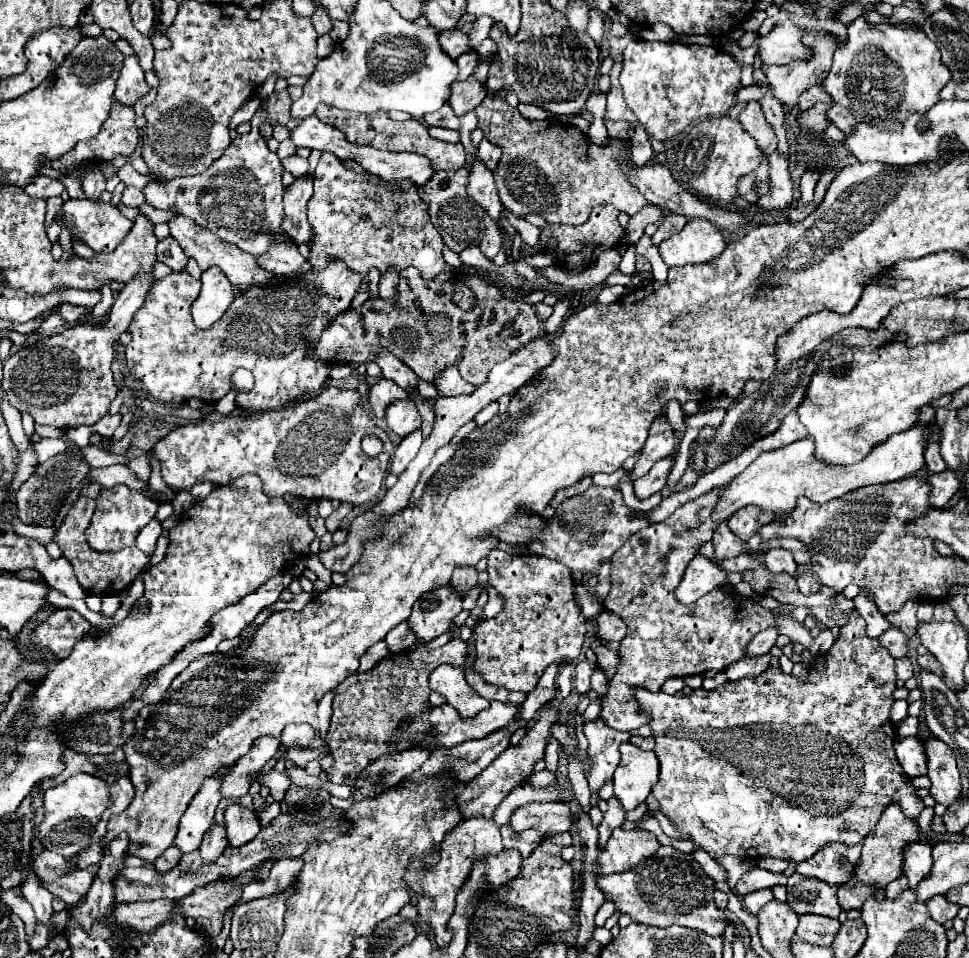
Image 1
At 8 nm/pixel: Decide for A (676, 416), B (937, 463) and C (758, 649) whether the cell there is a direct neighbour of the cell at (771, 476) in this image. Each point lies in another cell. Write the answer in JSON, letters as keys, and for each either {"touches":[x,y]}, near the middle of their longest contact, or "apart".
{"A":"apart","B":{"touches":[926,449]},"C":"apart"}

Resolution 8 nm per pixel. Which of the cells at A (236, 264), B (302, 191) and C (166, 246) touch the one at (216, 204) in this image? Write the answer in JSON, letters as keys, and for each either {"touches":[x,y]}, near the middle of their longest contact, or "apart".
{"A":{"touches":[215,233]},"B":{"touches":[282,210]},"C":"apart"}

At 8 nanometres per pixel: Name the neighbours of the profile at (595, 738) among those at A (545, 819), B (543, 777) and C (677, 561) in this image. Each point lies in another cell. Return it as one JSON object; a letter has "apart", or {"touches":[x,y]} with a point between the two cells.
{"A":"apart","B":"apart","C":{"touches":[611,726]}}

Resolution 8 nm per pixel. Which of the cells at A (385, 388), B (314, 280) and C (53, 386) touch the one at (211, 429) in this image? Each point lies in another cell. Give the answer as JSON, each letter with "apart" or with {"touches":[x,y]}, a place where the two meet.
{"A":{"touches":[368,412]},"B":{"touches":[271,409]},"C":"apart"}

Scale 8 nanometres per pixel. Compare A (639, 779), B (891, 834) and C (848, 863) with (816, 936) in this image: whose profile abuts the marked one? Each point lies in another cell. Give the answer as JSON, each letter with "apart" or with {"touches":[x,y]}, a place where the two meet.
{"A":"apart","B":"apart","C":"apart"}

